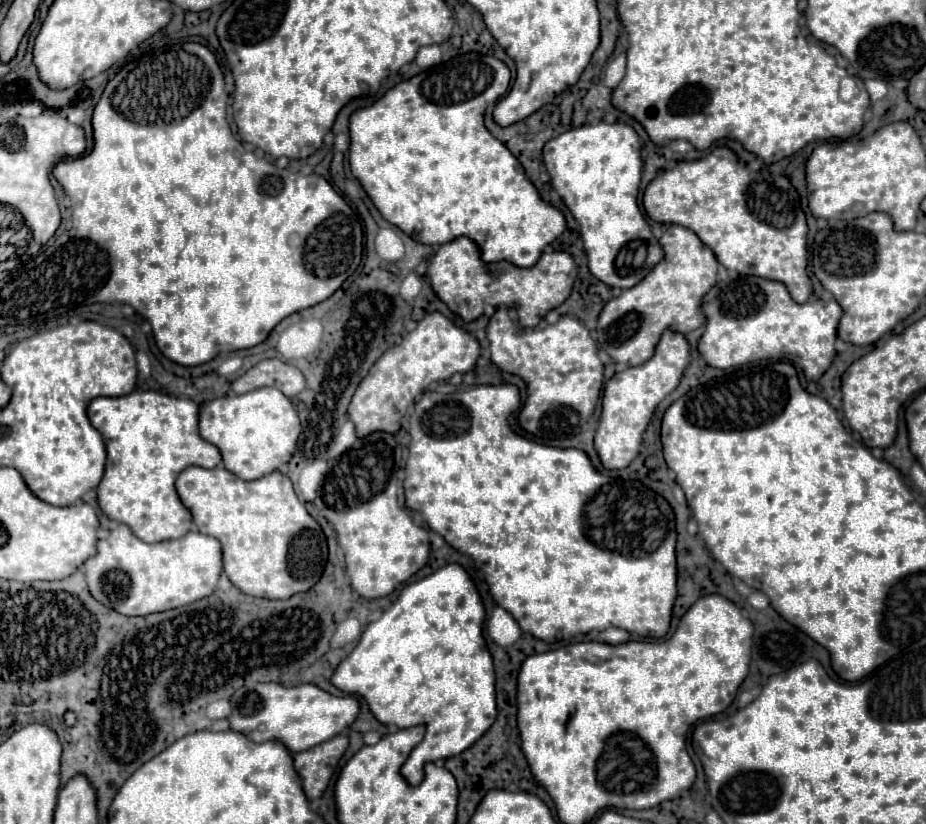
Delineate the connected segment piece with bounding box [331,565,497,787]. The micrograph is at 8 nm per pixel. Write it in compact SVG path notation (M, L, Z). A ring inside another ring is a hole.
M445 565L425 579L405 585L391 609L365 627L357 647L339 663L331 677L331 683L339 691L363 697L379 723L399 729L425 725L423 741L411 751L401 767L401 775L413 787L423 781L425 763L463 753L495 721L495 673L493 659L483 639L483 619L485 609L481 597L465 569L459 565Z

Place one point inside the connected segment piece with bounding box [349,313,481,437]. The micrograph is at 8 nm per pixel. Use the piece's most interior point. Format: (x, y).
(438, 348)

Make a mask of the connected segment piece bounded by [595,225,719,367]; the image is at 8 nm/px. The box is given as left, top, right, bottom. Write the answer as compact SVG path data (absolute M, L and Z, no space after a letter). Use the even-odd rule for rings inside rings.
M671 225L659 243L665 253L661 263L657 263L653 271L641 279L641 283L607 301L597 321L595 341L615 363L623 363L627 367L645 363L653 355L653 349L665 329L689 333L703 327L705 317L699 309L701 299L717 279L719 263L713 251L703 245L693 231L681 225Z

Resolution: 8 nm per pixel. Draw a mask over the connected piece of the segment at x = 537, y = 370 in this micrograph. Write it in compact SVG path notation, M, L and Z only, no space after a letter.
M499 307L485 333L491 361L501 371L519 375L527 383L529 393L519 415L521 429L545 443L577 435L573 431L581 433L597 405L603 383L603 363L597 357L597 345L587 327L575 317L563 315L555 325L525 335L521 329L513 327L507 307Z

